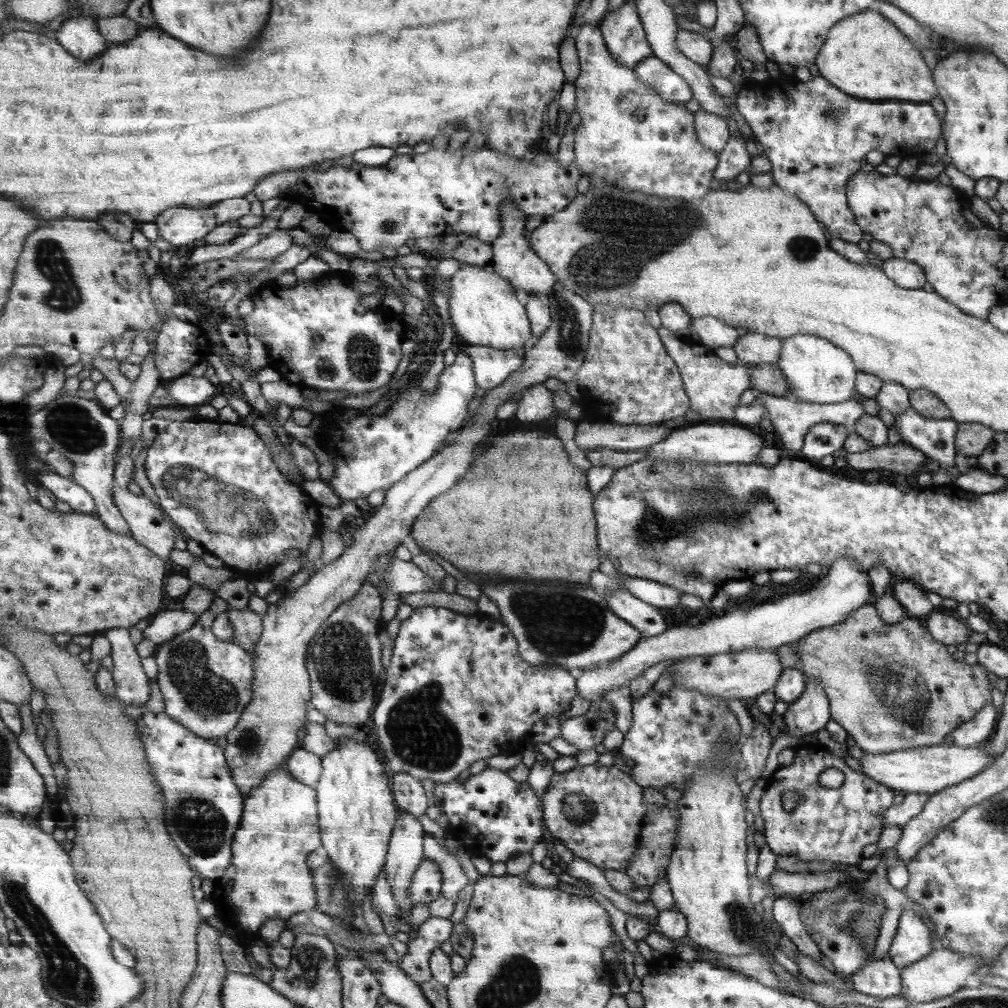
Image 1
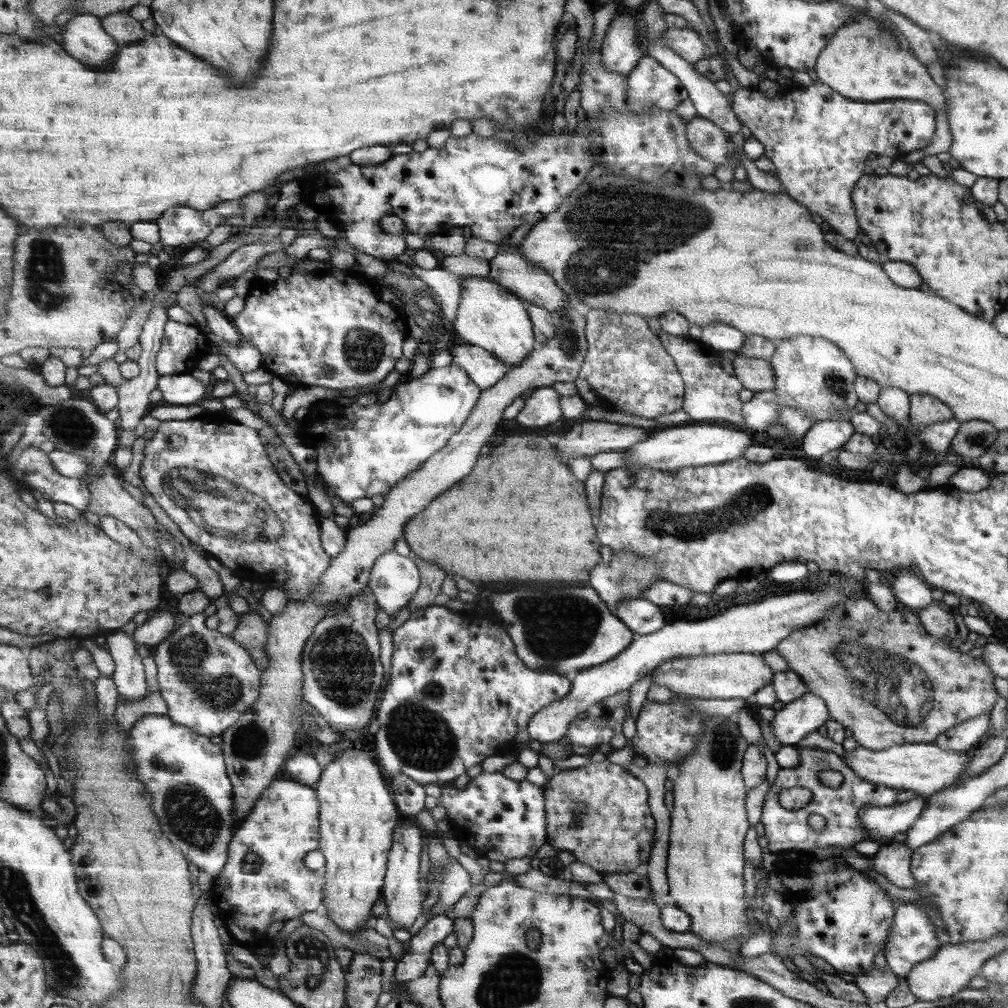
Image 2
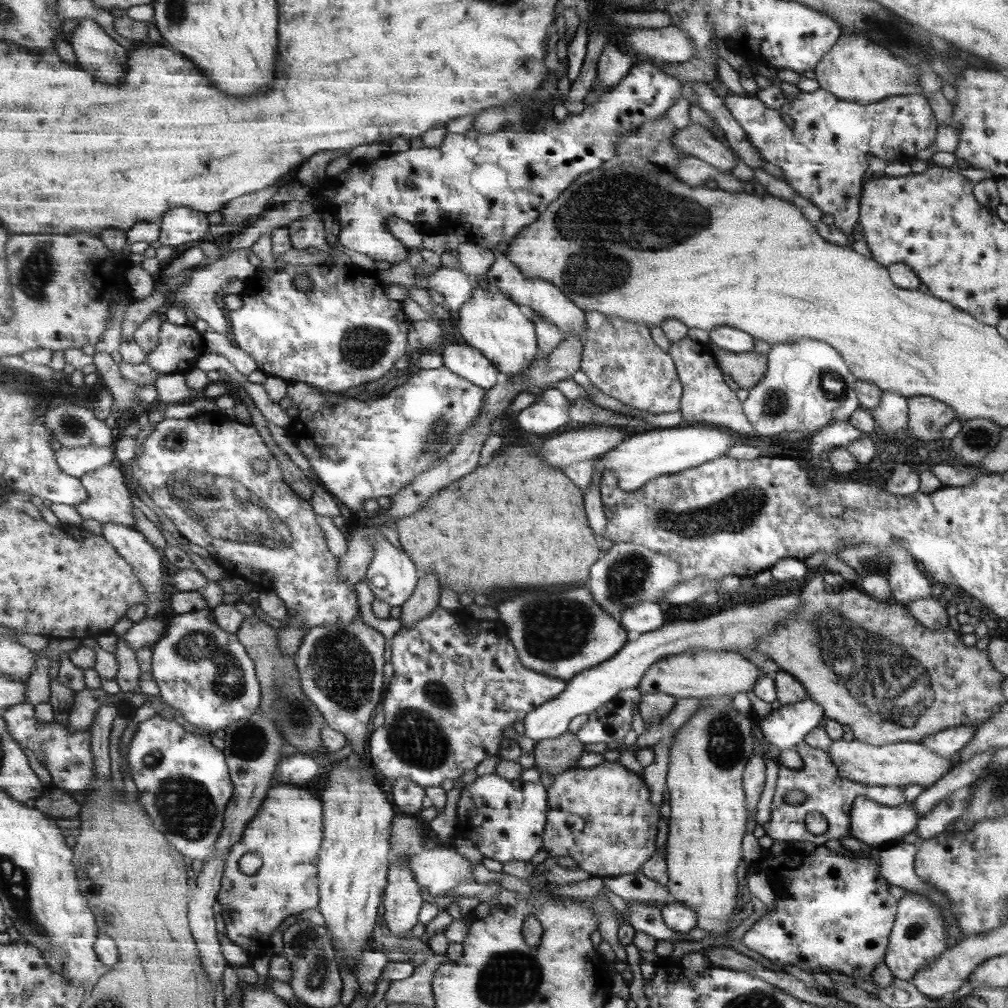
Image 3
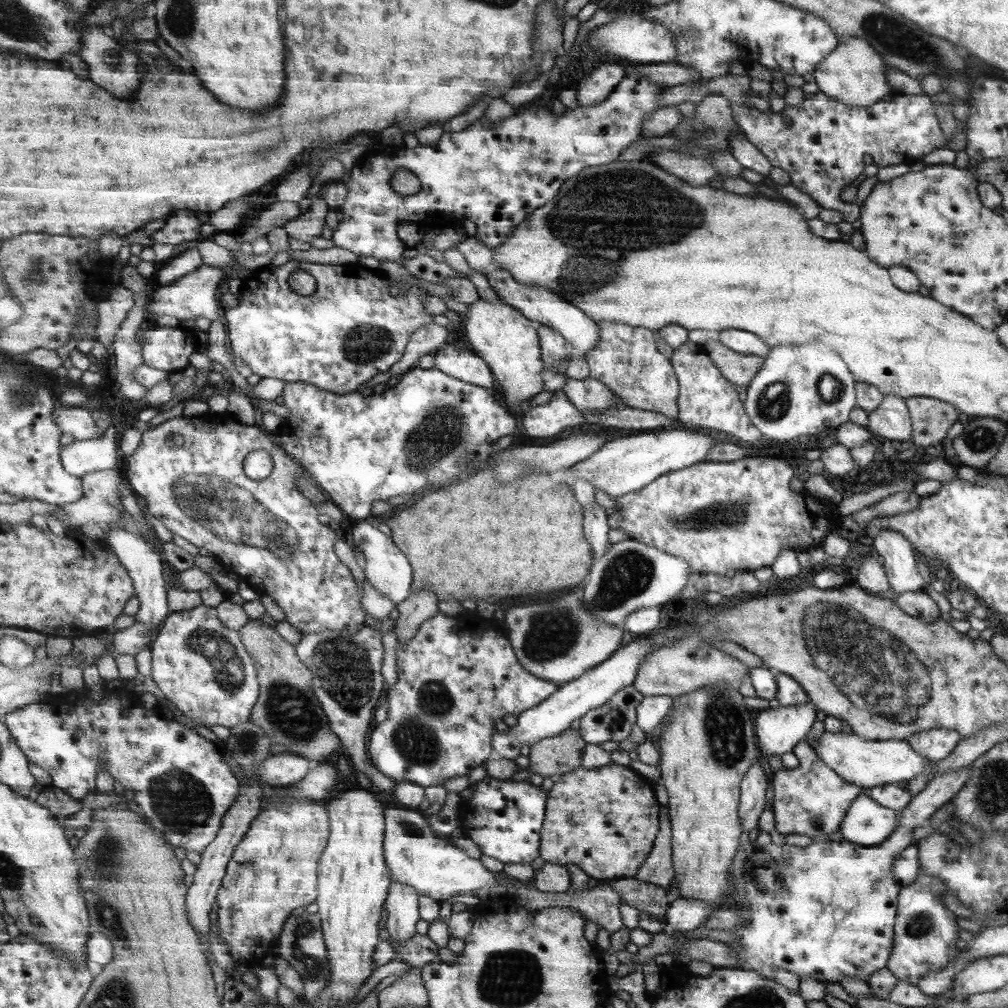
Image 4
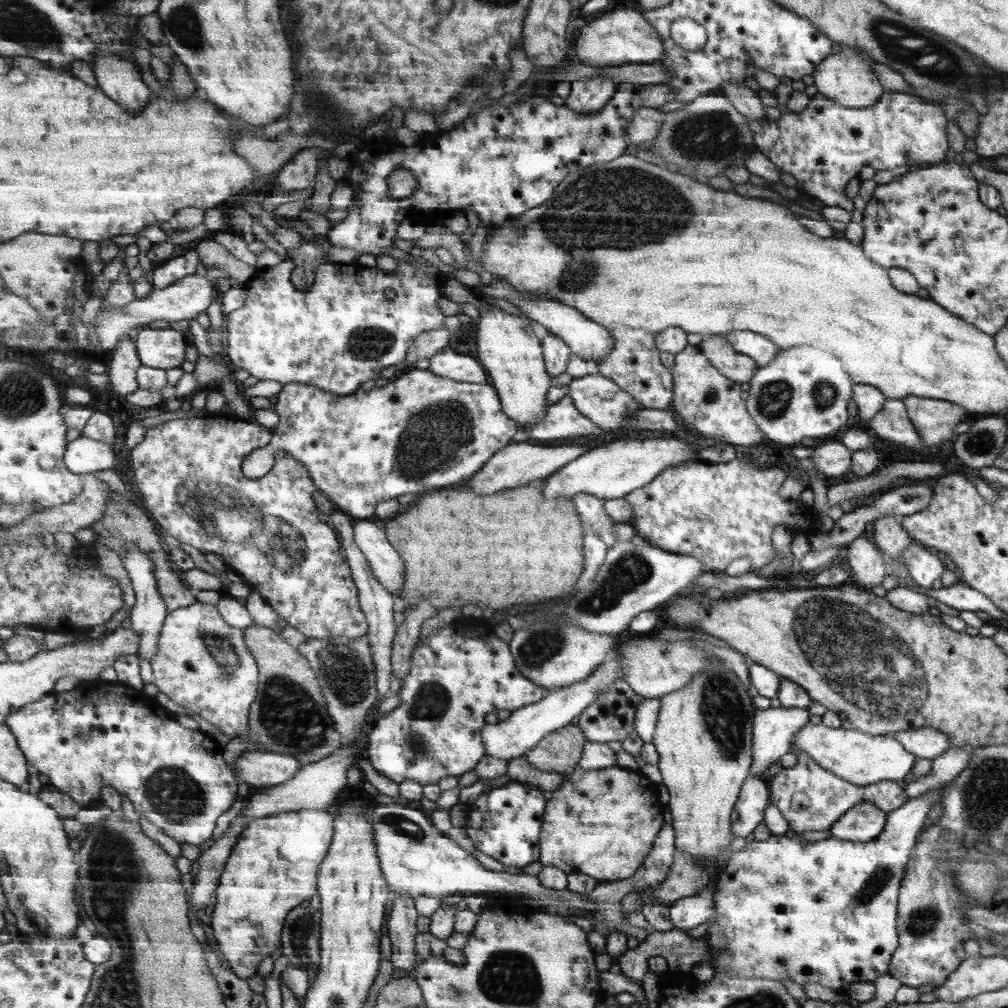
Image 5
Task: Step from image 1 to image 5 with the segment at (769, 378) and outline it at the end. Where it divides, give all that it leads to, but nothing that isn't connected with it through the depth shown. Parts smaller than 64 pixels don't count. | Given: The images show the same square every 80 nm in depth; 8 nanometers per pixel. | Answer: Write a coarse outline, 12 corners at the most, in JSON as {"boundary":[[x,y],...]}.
{"boundary":[[725,336],[697,347],[715,369],[736,383],[748,382],[755,361],[735,352]]}

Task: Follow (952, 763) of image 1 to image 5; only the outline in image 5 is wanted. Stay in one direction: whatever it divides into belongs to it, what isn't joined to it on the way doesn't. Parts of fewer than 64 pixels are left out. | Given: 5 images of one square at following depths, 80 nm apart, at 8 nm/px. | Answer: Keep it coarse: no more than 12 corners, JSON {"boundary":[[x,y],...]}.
{"boundary":[[807,722],[790,752],[859,788],[903,781],[915,758],[892,736]]}

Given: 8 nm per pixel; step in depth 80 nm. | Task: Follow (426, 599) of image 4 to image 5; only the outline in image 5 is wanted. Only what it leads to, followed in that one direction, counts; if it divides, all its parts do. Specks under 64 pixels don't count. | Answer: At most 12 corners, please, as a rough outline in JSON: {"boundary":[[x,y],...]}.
{"boundary":[[430,600],[405,609],[392,650],[393,674],[411,674],[423,622],[438,611]]}

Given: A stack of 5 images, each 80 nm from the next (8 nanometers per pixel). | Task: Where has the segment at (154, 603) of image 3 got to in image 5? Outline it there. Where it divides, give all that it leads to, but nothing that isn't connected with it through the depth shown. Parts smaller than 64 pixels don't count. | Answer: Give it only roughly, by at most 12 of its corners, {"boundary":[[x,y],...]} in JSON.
{"boundary":[[128,544],[123,556],[137,602],[131,627],[141,636],[138,655],[158,655],[169,614],[151,558]]}

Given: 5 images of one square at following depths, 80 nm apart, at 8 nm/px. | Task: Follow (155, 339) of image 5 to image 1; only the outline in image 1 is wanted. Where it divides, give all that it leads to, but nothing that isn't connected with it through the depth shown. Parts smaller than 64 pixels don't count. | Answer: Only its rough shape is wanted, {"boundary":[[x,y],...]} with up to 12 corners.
{"boundary":[[162,324],[155,364],[181,378],[212,354],[198,324]]}

